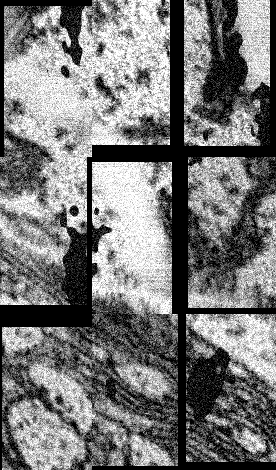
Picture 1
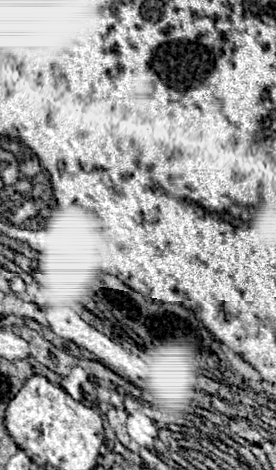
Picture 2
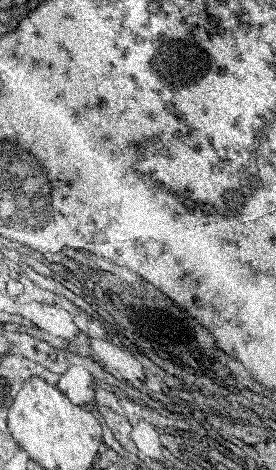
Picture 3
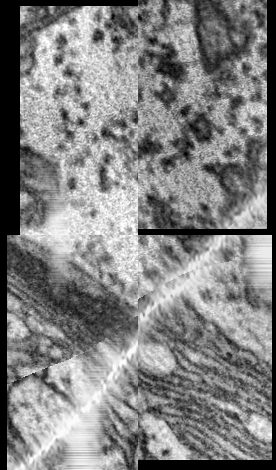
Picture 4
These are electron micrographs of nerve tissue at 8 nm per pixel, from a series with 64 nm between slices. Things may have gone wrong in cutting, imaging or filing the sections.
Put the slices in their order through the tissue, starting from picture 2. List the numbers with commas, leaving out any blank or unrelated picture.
2, 3, 4, 1

